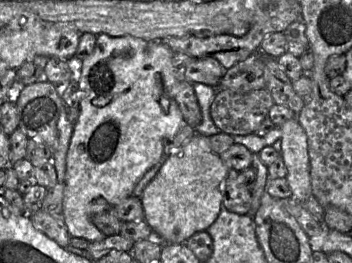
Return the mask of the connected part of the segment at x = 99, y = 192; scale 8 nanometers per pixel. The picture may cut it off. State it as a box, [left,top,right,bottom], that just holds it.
[62,34,188,242]

